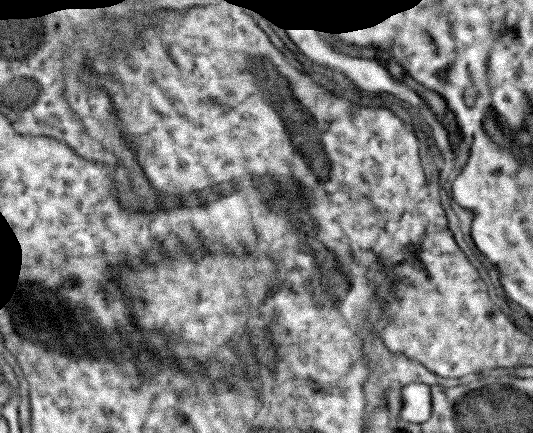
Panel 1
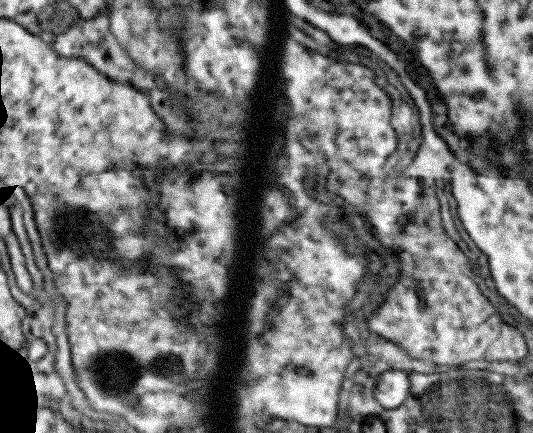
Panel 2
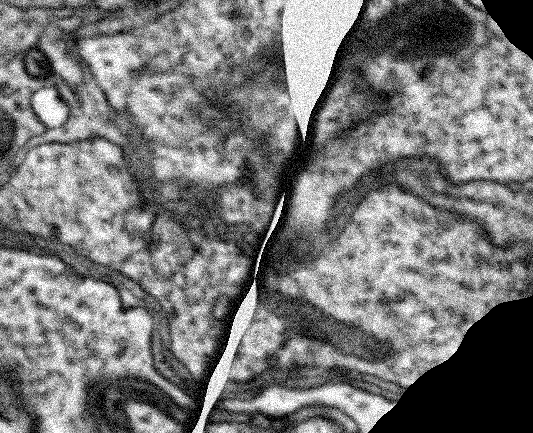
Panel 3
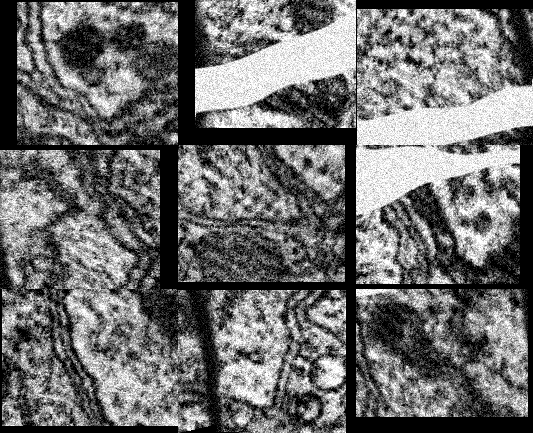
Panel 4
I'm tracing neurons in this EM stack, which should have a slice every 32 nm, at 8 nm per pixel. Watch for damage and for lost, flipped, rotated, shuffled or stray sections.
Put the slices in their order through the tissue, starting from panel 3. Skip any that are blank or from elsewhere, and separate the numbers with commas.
3, 1, 4, 2

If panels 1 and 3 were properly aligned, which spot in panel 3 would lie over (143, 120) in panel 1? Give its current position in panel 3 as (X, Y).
(450, 245)

